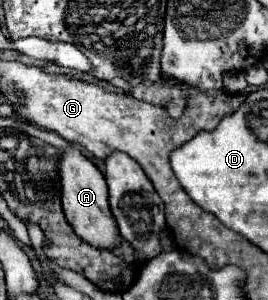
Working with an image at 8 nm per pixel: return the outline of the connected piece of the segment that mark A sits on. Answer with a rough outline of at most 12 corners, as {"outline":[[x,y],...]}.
{"outline":[[76,148],[62,152],[62,206],[90,246],[122,236],[102,172]]}

